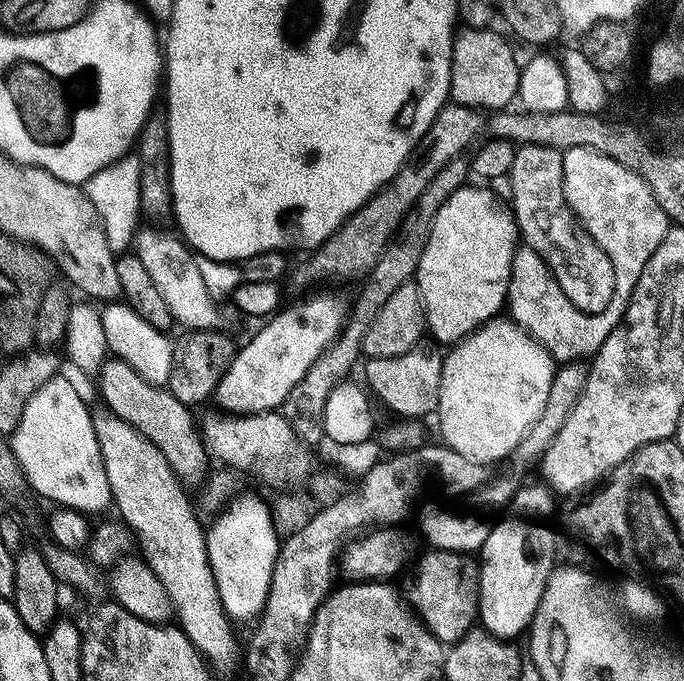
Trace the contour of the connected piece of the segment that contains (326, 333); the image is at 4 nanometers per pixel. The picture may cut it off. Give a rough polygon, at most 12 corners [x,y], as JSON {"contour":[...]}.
{"contour":[[336,292],[279,309],[214,393],[231,415],[279,409],[344,329]]}

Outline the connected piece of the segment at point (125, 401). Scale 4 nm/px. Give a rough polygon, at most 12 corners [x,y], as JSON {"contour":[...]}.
{"contour":[[105,359],[103,407],[162,450],[181,484],[210,453],[193,409],[134,366]]}

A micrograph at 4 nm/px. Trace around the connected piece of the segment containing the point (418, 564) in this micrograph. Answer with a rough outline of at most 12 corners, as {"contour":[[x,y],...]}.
{"contour":[[463,552],[417,555],[402,595],[441,644],[480,611],[480,569]]}

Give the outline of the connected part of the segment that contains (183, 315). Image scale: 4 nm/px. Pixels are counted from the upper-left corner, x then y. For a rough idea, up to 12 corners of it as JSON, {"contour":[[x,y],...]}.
{"contour":[[137,229],[131,247],[186,330],[215,329],[195,253],[175,233]]}

